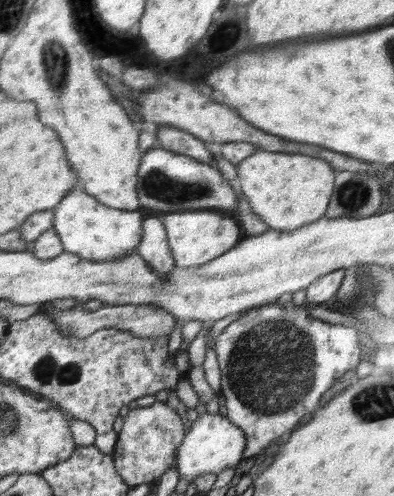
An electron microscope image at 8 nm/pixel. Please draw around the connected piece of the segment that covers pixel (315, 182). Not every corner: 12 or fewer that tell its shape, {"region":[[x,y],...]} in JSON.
{"region":[[256,151],[236,185],[276,231],[325,216],[336,170],[304,154]]}

